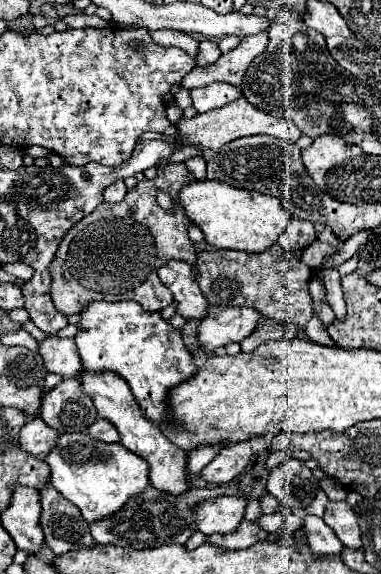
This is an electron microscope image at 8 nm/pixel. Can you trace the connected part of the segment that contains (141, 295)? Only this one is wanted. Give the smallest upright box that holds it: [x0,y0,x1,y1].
[49,163,195,315]

